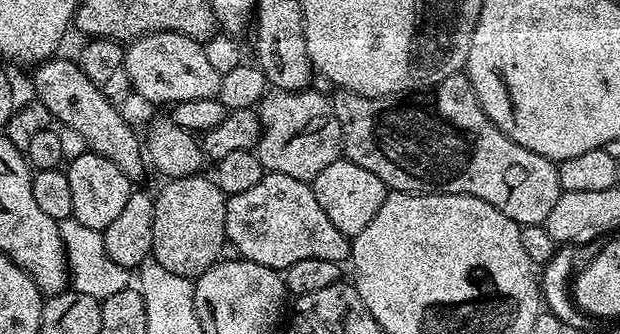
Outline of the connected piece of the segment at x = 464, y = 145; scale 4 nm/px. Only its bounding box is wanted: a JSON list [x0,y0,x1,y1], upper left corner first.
[331,71,562,226]

